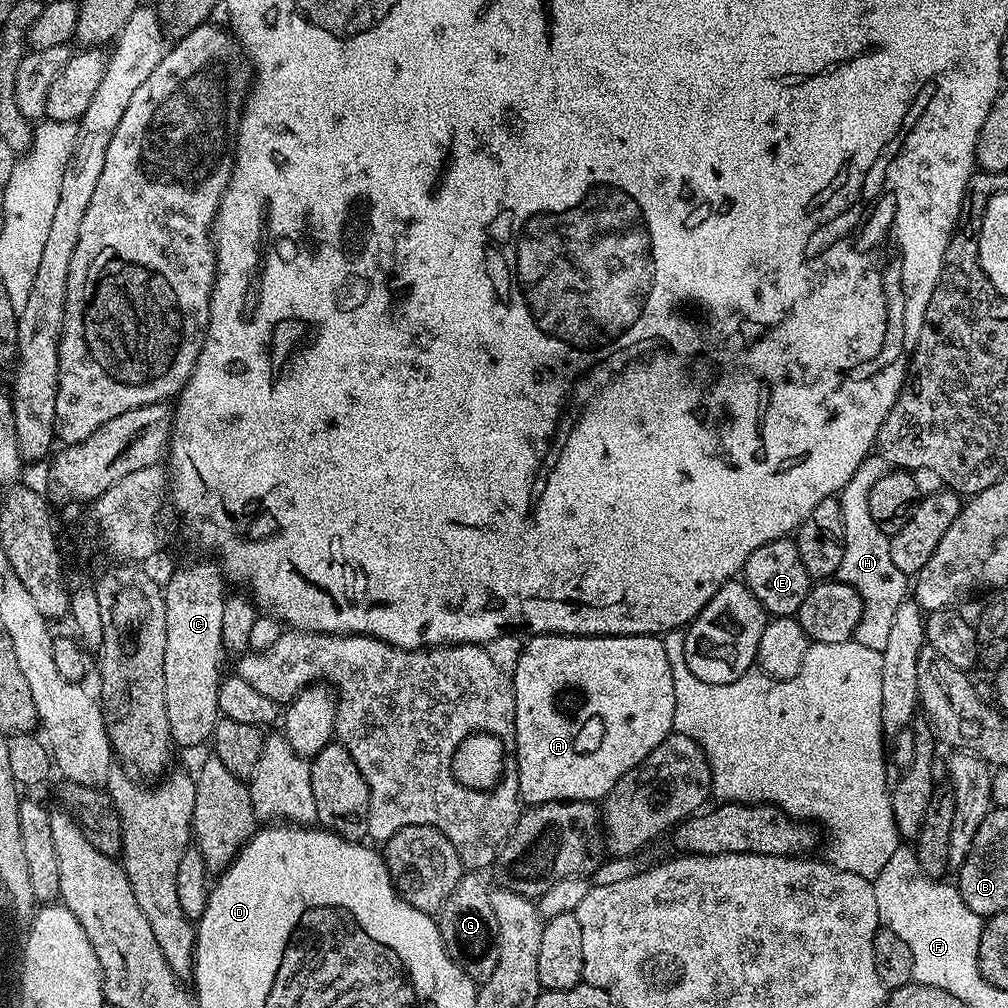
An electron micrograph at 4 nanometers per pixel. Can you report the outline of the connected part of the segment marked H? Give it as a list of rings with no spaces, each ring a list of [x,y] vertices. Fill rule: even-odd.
[[[869,454],[854,470],[854,478],[846,482],[846,486],[838,493],[842,506],[842,526],[844,527],[844,549],[842,550],[842,566],[838,566],[835,579],[846,586],[854,586],[862,598],[862,618],[856,627],[855,639],[862,642],[869,650],[886,650],[886,642],[890,635],[890,626],[894,623],[894,614],[898,614],[898,606],[902,604],[910,592],[909,577],[904,575],[890,558],[888,545],[889,533],[881,530],[870,518],[870,486],[885,476],[890,466],[878,454]]]

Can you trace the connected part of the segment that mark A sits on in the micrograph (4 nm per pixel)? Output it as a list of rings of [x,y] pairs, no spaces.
[[[536,634],[525,643],[518,666],[510,675],[516,691],[518,790],[525,805],[555,800],[603,801],[618,778],[634,770],[674,730],[674,674],[659,635]]]

